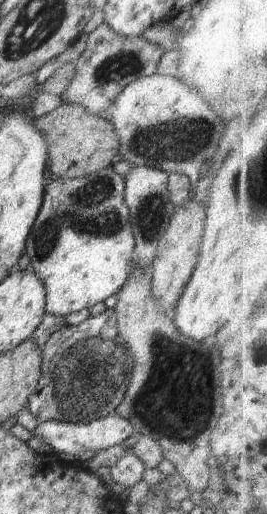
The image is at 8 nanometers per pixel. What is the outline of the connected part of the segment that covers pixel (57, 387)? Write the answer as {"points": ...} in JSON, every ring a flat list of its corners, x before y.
{"points":[[109,308,80,325,64,326,50,335,41,347,41,376,28,398,32,417,40,422,90,423,116,414,116,405,124,399,134,361,131,351,118,335,115,310]]}

